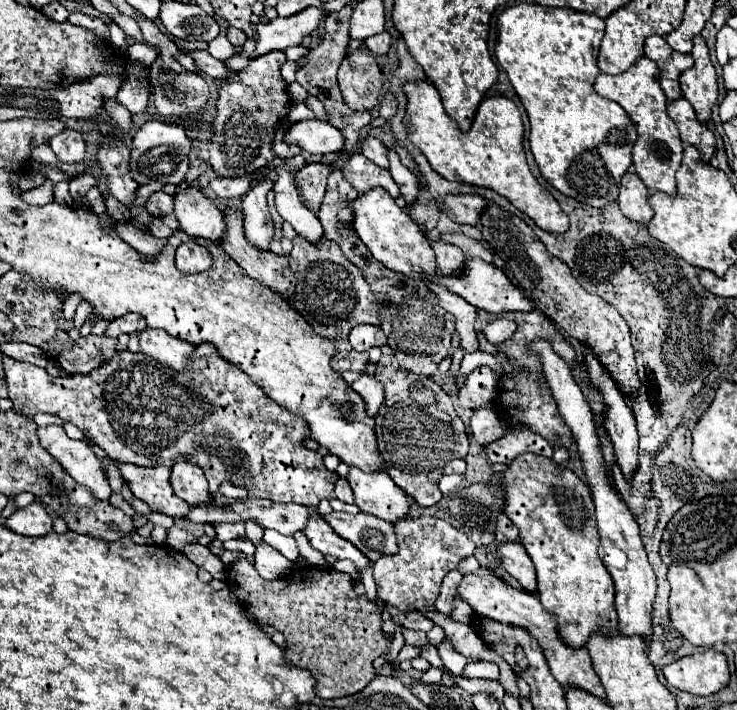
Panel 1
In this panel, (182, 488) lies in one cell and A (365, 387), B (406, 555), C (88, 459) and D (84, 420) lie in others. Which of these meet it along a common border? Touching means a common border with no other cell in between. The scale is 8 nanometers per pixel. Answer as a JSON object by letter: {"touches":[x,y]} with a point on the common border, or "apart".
{"A":"apart","B":"apart","C":"apart","D":{"touches":[199,467]}}

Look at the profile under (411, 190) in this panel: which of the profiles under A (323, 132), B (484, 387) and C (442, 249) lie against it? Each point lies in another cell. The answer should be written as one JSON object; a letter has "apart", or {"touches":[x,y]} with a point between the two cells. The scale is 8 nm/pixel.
{"A":"apart","B":"apart","C":"apart"}

